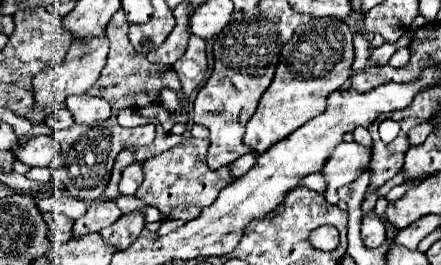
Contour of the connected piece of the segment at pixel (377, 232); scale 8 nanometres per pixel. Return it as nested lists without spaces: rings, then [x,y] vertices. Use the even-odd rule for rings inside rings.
[[[370,211],[362,217],[362,239],[366,247],[378,247],[386,241],[384,219],[378,217],[376,211]]]

